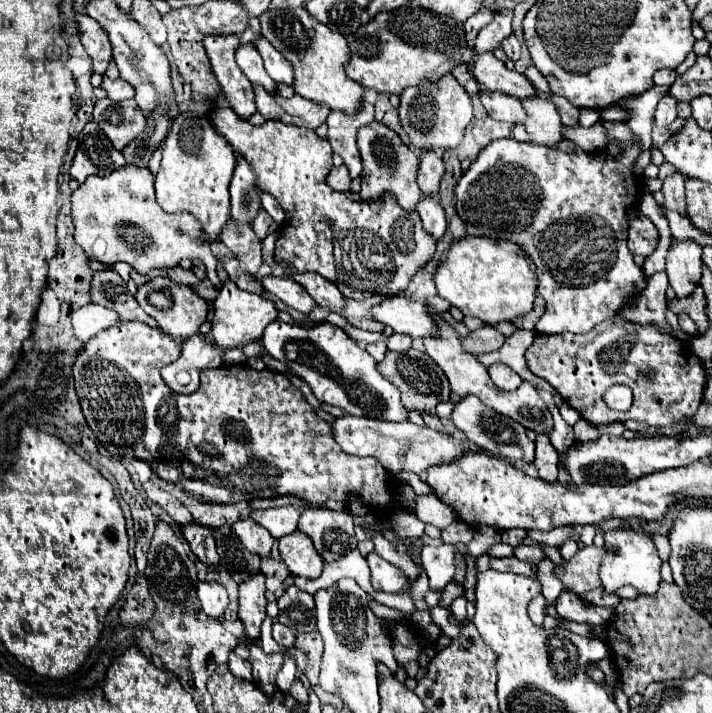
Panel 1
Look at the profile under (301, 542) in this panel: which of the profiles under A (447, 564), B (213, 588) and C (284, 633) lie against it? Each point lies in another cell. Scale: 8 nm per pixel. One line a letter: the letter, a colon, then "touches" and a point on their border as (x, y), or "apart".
A: apart
B: apart
C: apart

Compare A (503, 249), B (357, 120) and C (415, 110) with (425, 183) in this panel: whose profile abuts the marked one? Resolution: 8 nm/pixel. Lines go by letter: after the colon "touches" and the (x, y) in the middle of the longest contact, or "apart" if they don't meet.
A: apart
B: apart
C: touches (430, 151)

